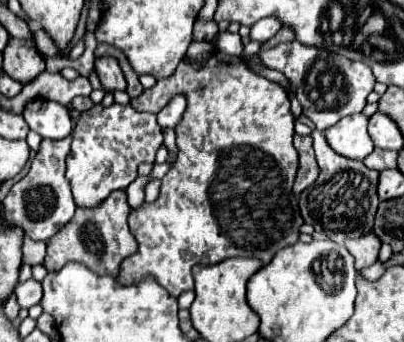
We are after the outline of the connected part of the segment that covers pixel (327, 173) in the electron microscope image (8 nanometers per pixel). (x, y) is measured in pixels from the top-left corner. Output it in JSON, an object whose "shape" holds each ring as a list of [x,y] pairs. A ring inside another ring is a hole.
{"shape":[[[314,129],[312,137],[314,137],[316,161],[320,167],[320,177],[312,187],[302,191],[298,197],[304,221],[314,225],[316,231],[324,231],[336,243],[344,243],[350,237],[360,237],[364,233],[370,233],[380,203],[376,195],[378,171],[368,169],[362,161],[352,161],[334,153],[326,143],[322,131]]]}

